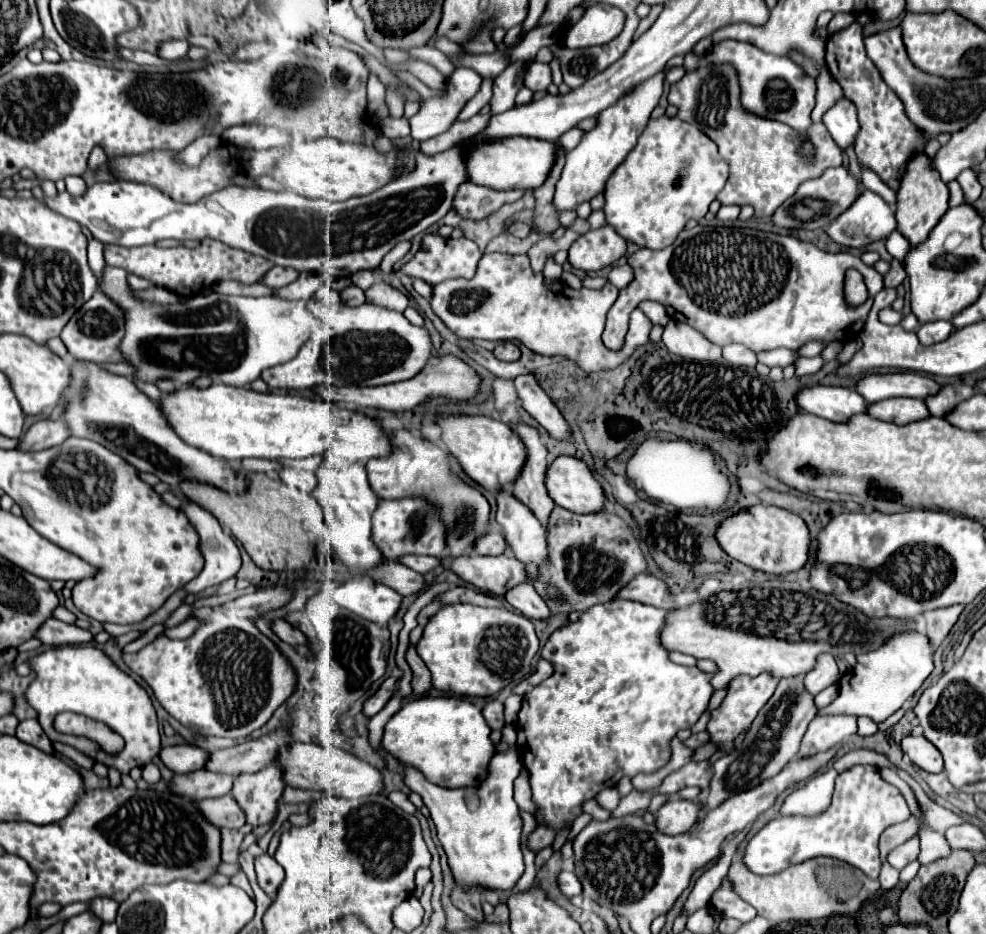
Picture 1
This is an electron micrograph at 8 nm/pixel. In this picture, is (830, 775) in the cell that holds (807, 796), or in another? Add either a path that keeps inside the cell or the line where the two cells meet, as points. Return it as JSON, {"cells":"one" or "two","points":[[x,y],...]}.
{"cells":"one","points":[[810,796]]}

